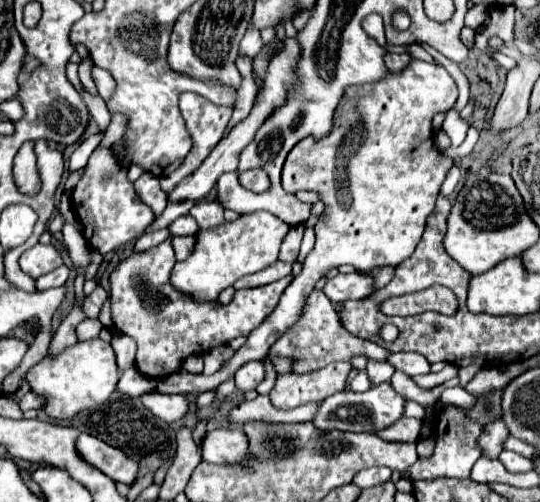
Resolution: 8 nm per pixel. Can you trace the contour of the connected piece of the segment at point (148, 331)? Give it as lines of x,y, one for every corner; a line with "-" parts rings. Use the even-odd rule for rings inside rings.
171,238
149,252
133,252
115,272
111,274
111,314
113,324
119,332
131,336
137,342
137,368
147,376
169,376
181,368
181,362
195,352
209,352
215,346
227,344
237,336
247,336
257,328
263,318
267,318
277,306
283,290
293,280
293,274
271,282
267,286
237,290
231,304
223,306
219,302
197,302
189,296
175,292
169,286
169,274
175,264
175,252
-
145,364
145,368
143,368
-
155,364
161,374
147,370

